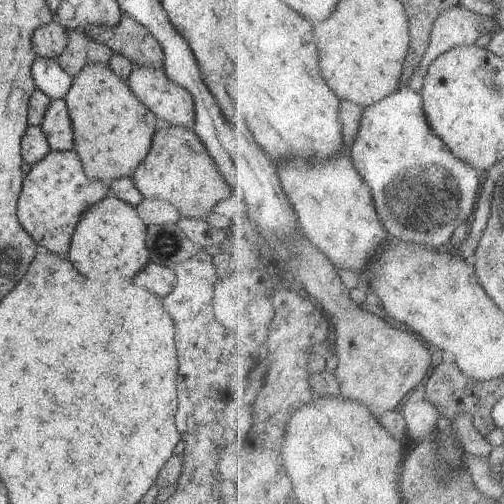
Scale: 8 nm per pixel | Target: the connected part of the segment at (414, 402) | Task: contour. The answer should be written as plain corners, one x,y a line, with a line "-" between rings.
424,384
412,392
402,411
410,435
416,440
431,440
437,434
441,414
439,408
427,399
427,387

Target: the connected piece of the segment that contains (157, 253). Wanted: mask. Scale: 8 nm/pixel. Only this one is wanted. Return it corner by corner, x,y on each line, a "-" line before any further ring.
149,225
147,247
150,261
172,269
180,261
192,258
198,251
178,225

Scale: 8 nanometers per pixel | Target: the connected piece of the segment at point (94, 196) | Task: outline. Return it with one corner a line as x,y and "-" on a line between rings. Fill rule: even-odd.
50,151
48,156
32,165
22,184
18,202
18,220
26,232
48,251
66,256
71,236
82,215
91,206
108,196
109,184
86,176
76,151

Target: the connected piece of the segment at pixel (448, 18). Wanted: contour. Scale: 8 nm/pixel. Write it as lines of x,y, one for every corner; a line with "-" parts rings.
456,5
449,8
446,12
442,13
442,16
440,16
435,24
433,39
429,51
426,53
425,60
421,64
421,67
417,69
417,74
414,75
414,78
405,85
411,86
417,91
422,92
424,90
431,66
434,62
436,62
437,58
440,58
440,56
447,53
449,50
452,50
454,47
476,45
482,36
486,37
487,35
494,35
498,31
499,22
496,16
492,17
477,14
476,12
470,11
468,8
464,7
464,5

